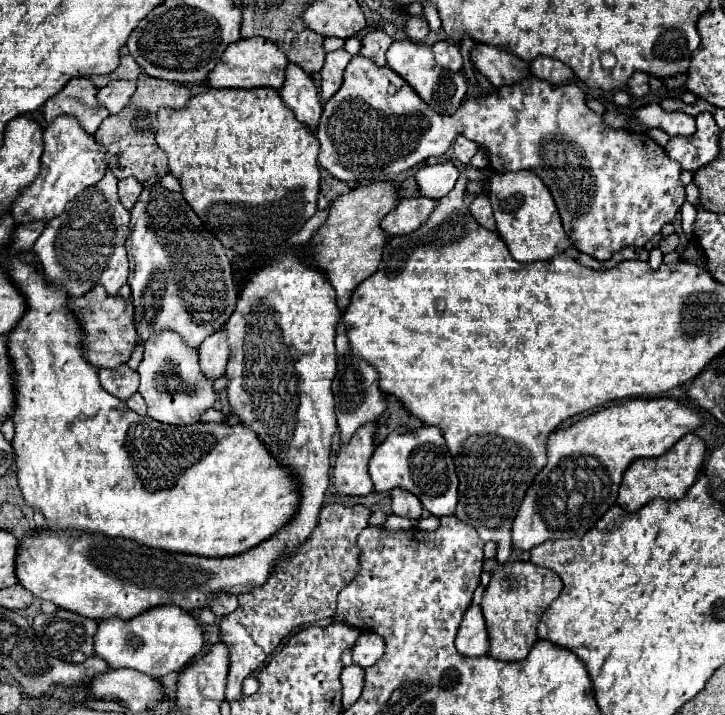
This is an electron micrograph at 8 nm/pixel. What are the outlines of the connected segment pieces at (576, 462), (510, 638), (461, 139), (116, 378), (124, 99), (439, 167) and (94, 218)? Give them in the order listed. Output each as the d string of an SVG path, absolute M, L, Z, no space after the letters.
M651 398L651 400L627 400L623 404L609 406L601 412L595 412L569 428L559 428L547 438L547 464L535 476L531 486L525 492L525 498L517 510L511 528L513 546L529 550L545 540L553 538L579 538L595 526L595 522L615 504L617 490L621 484L621 474L635 458L651 458L665 454L683 434L693 432L701 424L701 418L669 398Z
M509 562L499 566L493 572L491 582L485 588L485 594L481 600L481 610L483 610L487 634L489 634L487 654L503 662L523 660L539 638L537 624L543 612L561 594L561 590L563 590L561 578L549 568L539 568L533 562Z
M459 134L459 136L455 138L453 152L455 152L455 158L457 158L459 162L469 164L477 150L479 150L479 144L477 144L477 142L473 142L473 140L469 140L465 134Z
M121 364L117 370L99 370L99 380L107 392L123 402L127 402L139 388L139 374L127 364Z
M119 80L119 82L107 84L105 88L101 88L97 92L97 100L109 110L109 114L115 114L115 112L121 112L127 106L133 92L135 92L135 82Z
M443 160L439 164L421 168L415 174L415 178L417 178L417 184L419 184L423 196L441 198L455 186L455 182L459 178L459 168L453 162Z
M105 170L105 176L79 192L65 206L61 216L55 216L45 224L45 230L37 238L33 252L43 266L47 282L65 290L69 298L83 296L95 284L101 284L109 296L115 296L129 274L127 250L123 244L127 238L129 216L129 210L121 206L117 196L117 178L111 170Z

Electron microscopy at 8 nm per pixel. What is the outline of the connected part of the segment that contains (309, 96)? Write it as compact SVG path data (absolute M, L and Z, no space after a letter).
M289 62L285 68L285 82L279 90L281 100L287 108L291 108L297 120L305 122L313 130L317 128L317 120L321 116L321 104L317 98L317 86L311 76L295 62Z

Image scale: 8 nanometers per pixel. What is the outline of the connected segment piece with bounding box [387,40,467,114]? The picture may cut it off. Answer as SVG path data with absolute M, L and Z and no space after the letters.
M395 40L387 50L387 66L397 72L405 82L413 86L413 90L421 96L425 104L429 104L439 114L455 114L461 106L461 100L467 92L465 76L461 72L447 72L447 68L439 68L433 64L433 52L429 52L427 44L417 44L411 40Z

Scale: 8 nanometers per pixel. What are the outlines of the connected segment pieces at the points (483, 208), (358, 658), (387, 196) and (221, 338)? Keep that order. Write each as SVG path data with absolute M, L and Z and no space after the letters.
M479 194L471 206L469 206L473 218L487 230L495 230L495 218L493 218L493 210L491 210L491 202L485 194Z
M363 632L353 646L353 662L369 668L385 654L385 640L375 632Z
M389 180L357 186L345 196L335 200L327 222L313 236L309 254L313 256L313 262L321 266L321 270L325 270L331 286L337 292L337 306L341 310L347 308L353 288L357 288L357 284L361 284L365 278L377 272L383 248L389 238L387 232L381 228L381 220L393 208L397 208L397 204L399 204L399 186Z
M225 330L215 332L199 346L199 366L209 382L215 382L225 374L225 364L229 358L229 348L225 344Z

